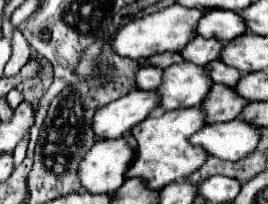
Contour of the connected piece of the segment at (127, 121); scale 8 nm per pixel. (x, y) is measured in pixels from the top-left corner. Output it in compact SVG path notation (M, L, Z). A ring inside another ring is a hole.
M132 89L128 95L108 103L94 115L92 129L100 139L116 139L126 135L134 125L142 123L156 109L156 91Z

